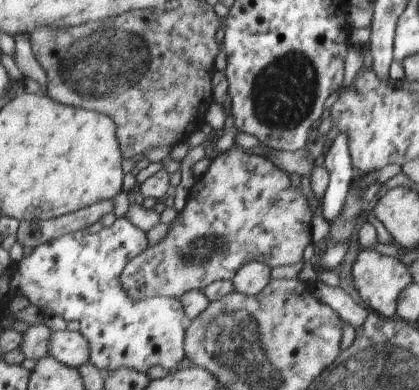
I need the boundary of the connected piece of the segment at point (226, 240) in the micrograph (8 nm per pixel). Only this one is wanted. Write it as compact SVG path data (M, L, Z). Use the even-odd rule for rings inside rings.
M237 145L217 154L209 166L194 180L186 195L186 202L177 217L170 223L166 237L155 246L131 259L121 273L121 285L134 301L165 296L177 298L191 290L202 290L211 282L230 280L234 273L250 261L264 263L270 269L288 266L301 259L303 249L311 239L311 207L301 190L293 187L293 199L287 199L291 191L289 175L265 157L246 153Z

